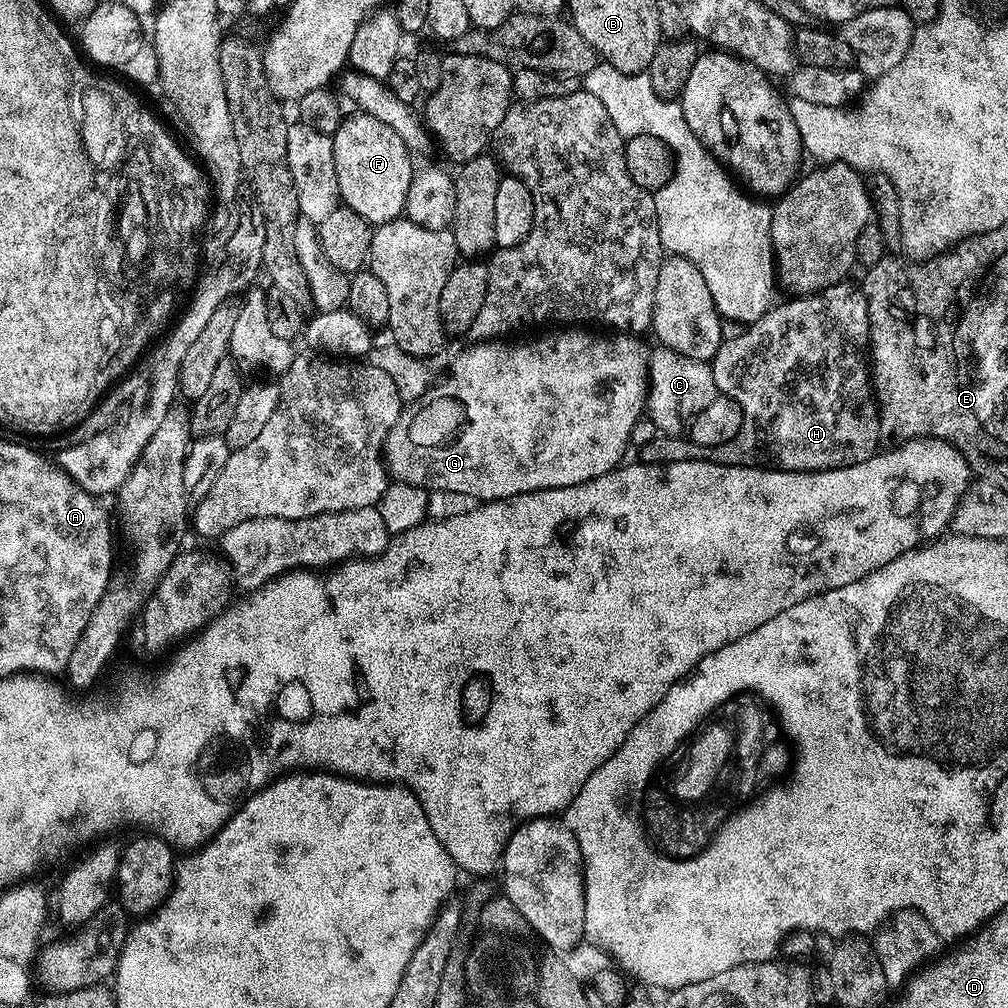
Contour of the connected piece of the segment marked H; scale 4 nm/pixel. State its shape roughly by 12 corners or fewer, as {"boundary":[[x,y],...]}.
{"boundary":[[868,300],[774,306],[710,361],[744,428],[645,464],[825,472],[875,457]]}

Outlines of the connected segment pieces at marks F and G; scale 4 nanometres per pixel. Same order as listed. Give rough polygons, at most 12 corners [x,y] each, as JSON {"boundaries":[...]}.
{"boundaries":[[[385,122],[332,137],[341,201],[373,226],[405,215],[413,153]],[[639,339],[468,346],[396,468],[505,500],[625,463]]]}

